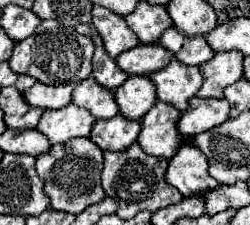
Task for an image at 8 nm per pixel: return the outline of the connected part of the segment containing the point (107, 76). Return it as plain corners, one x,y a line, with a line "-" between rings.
77,25
77,31
81,35
87,35
93,39
93,45
95,45
95,55
93,55
93,79
107,87
107,89
117,89
121,83
127,81
127,75
125,71
121,71
115,63
115,59
111,59
107,53
105,53
105,47
103,47
103,41
97,33
97,29
93,29
91,25

